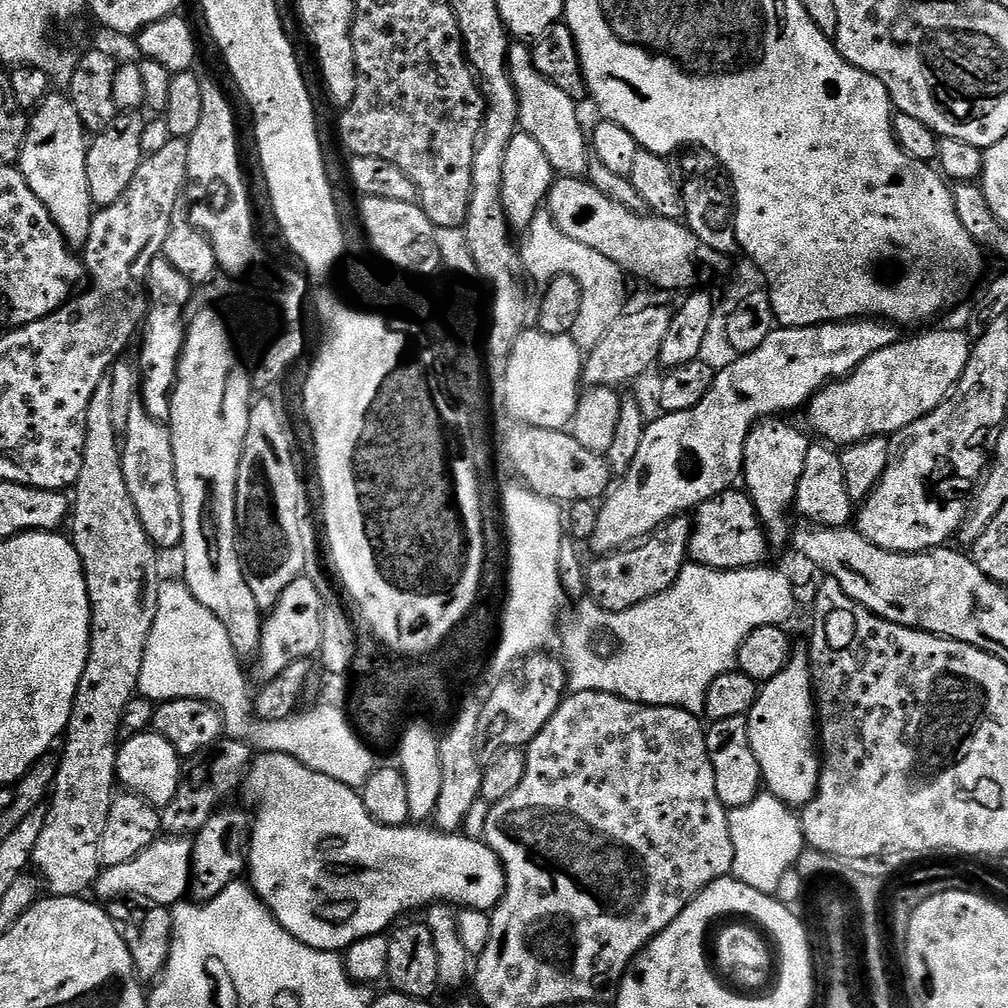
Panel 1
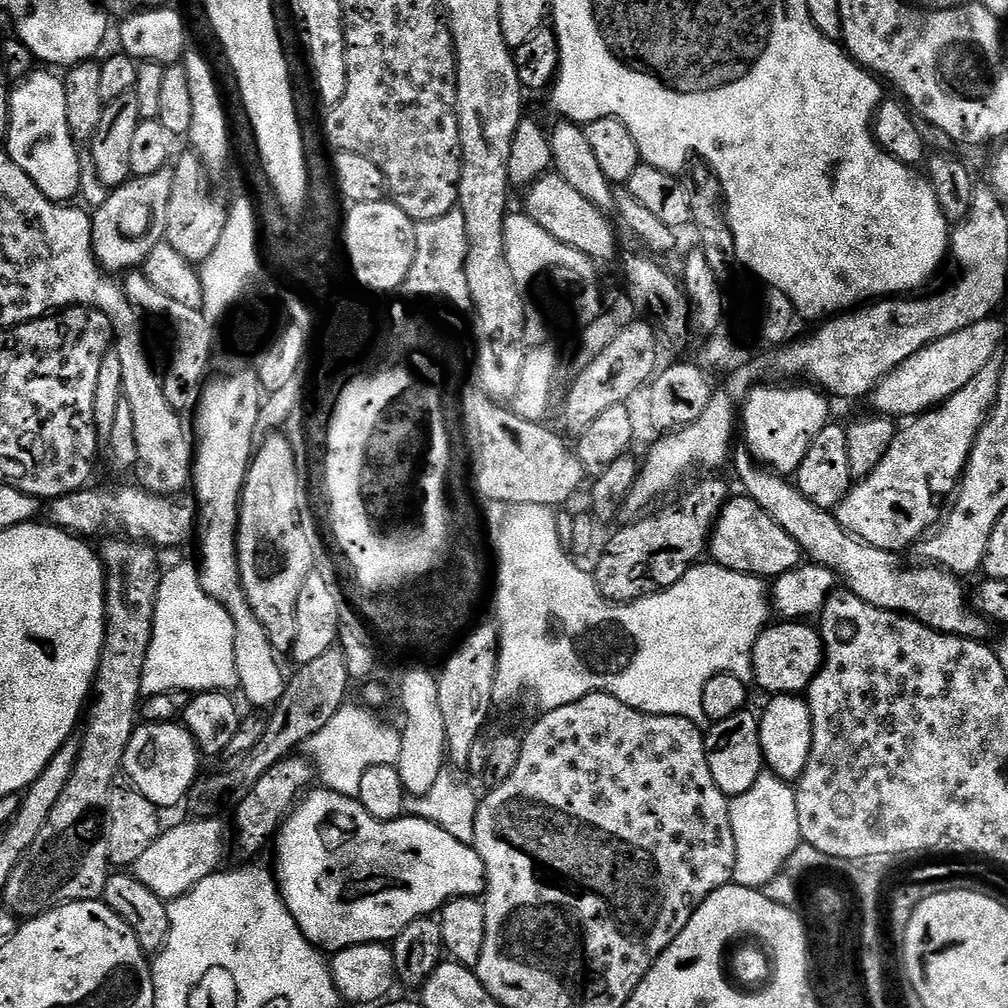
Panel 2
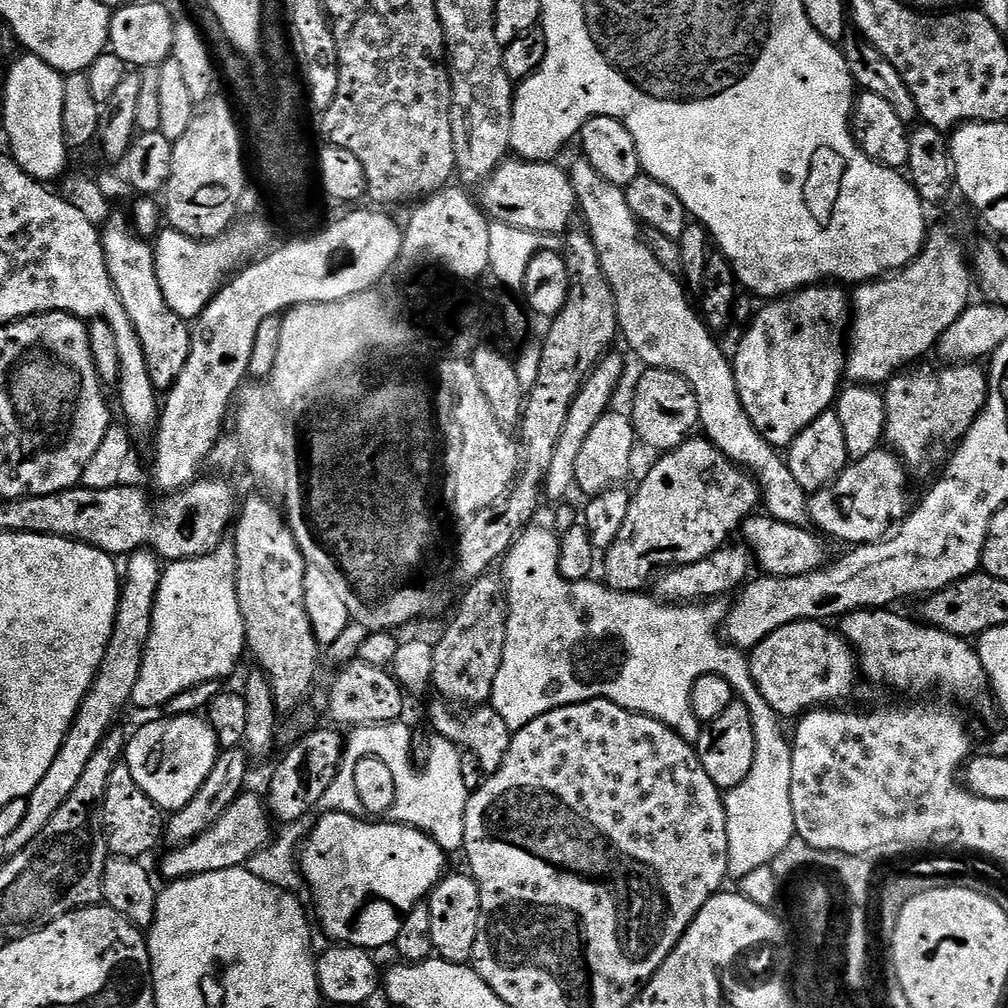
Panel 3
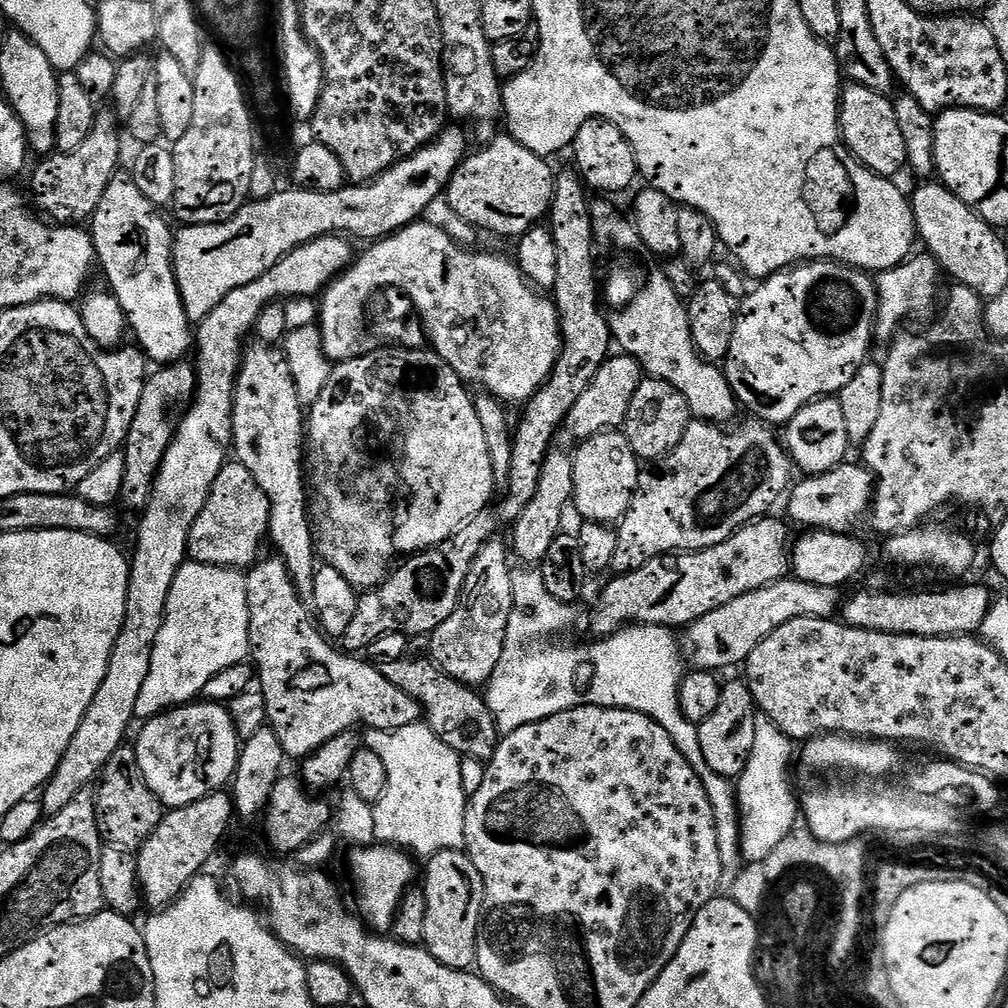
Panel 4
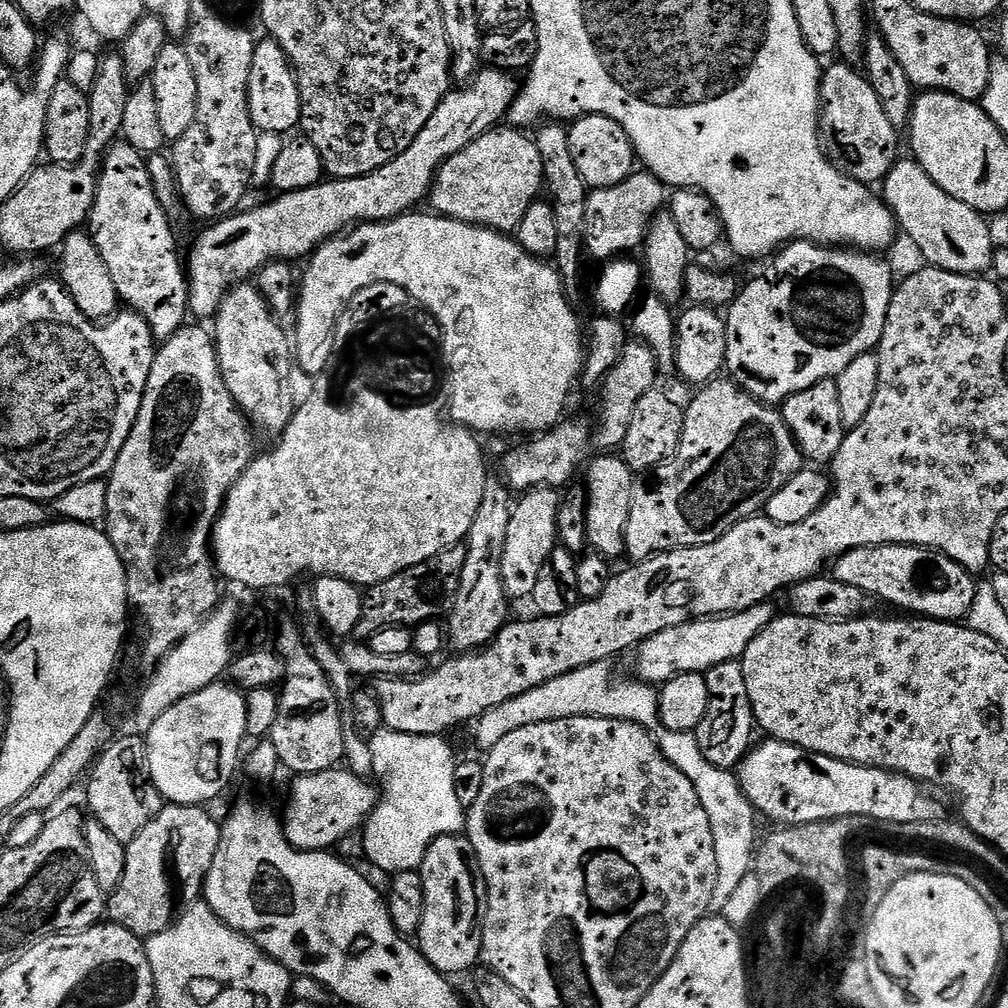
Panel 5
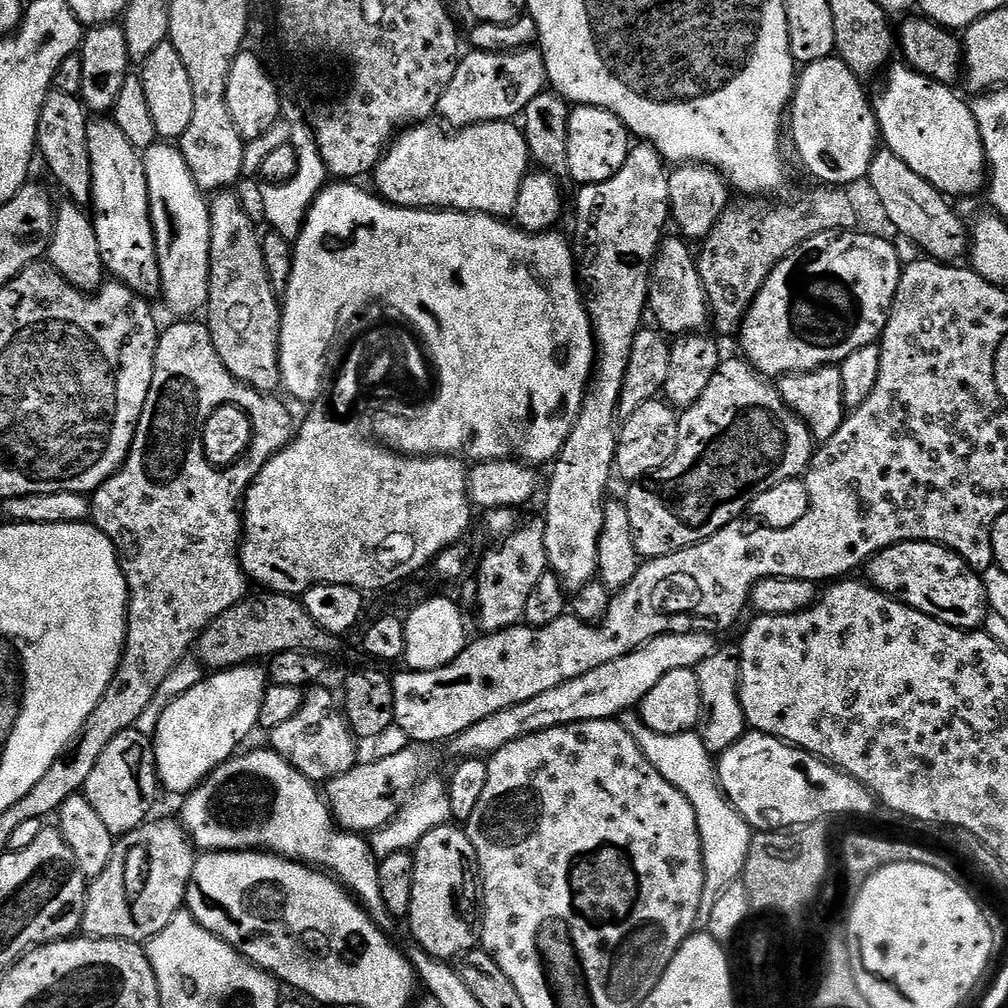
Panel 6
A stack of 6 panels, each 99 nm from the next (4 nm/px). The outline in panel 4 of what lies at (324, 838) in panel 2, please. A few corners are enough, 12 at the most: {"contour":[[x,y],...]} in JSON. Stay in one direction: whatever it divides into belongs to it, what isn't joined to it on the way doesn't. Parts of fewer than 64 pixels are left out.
{"contour":[[385,843],[352,853],[355,911],[388,934],[418,868]]}

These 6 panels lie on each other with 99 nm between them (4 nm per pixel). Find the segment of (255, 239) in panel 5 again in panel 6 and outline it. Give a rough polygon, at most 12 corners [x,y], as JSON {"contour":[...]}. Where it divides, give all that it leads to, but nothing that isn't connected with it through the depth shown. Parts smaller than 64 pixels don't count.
{"contour":[[539,47],[461,55],[436,107],[452,130],[515,121],[545,91]]}

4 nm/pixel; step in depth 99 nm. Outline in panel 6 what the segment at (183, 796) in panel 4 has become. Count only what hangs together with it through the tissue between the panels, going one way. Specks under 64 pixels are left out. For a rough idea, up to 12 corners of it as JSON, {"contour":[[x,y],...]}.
{"contour":[[269,673],[205,675],[154,737],[167,791],[187,794],[257,731]]}

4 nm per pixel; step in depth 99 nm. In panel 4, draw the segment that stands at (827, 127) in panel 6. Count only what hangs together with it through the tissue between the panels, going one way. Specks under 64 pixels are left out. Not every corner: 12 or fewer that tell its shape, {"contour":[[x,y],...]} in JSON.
{"contour":[[851,82],[840,138],[859,164],[896,178],[908,163],[892,100]]}

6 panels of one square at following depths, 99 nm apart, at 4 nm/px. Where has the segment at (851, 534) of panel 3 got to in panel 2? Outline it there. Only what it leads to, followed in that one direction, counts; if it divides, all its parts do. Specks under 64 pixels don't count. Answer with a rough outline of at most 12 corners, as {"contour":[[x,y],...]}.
{"contour":[[1000,373],[897,431],[834,510],[896,554],[941,519]]}

